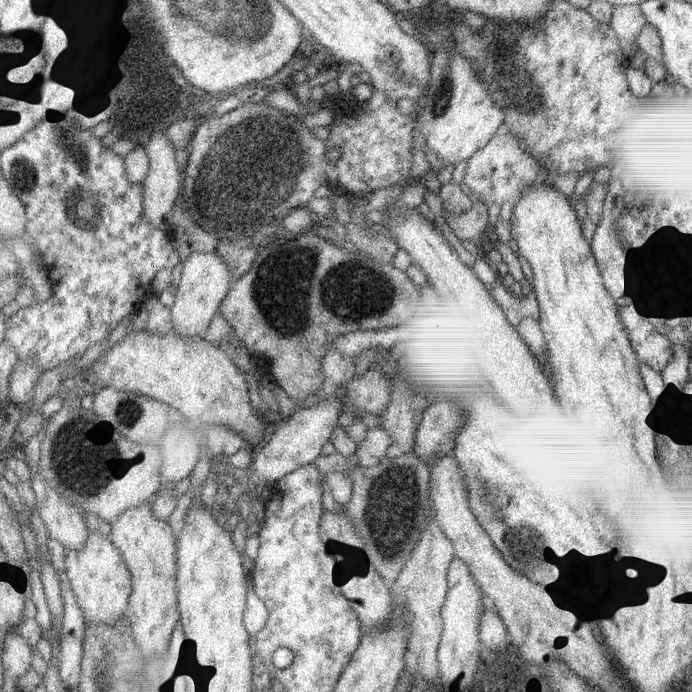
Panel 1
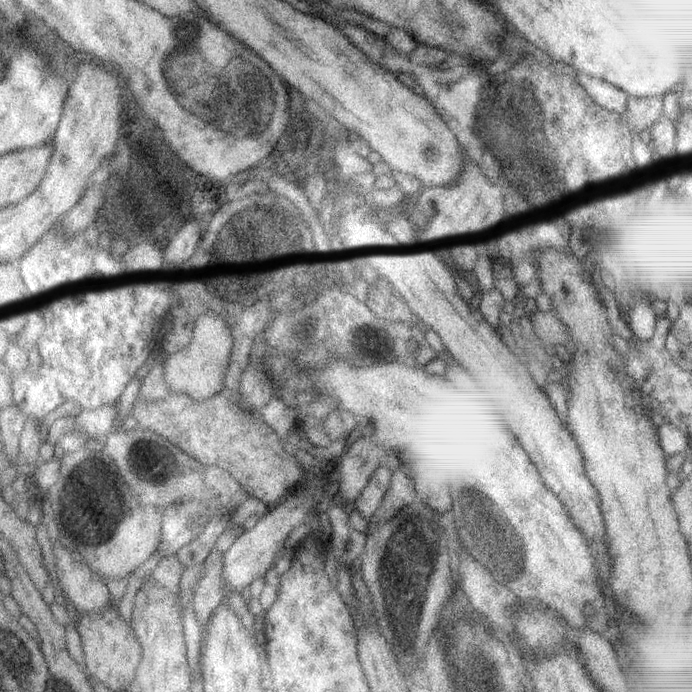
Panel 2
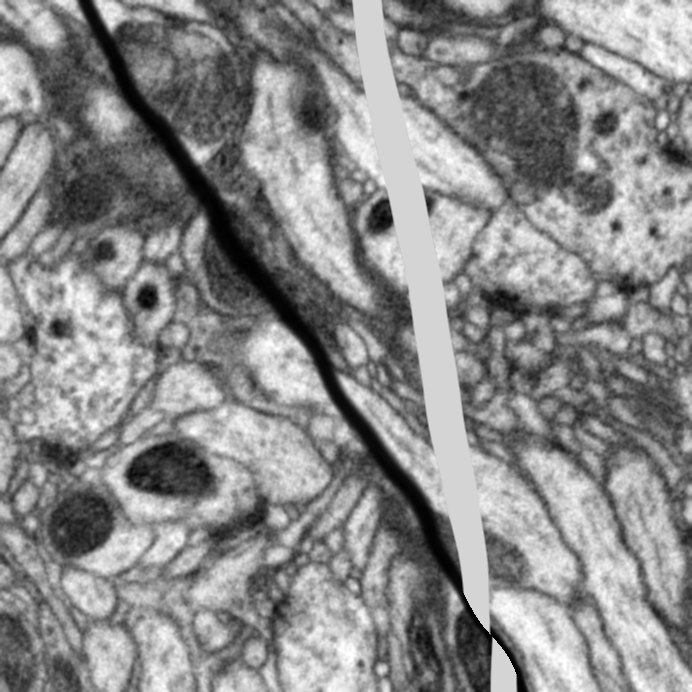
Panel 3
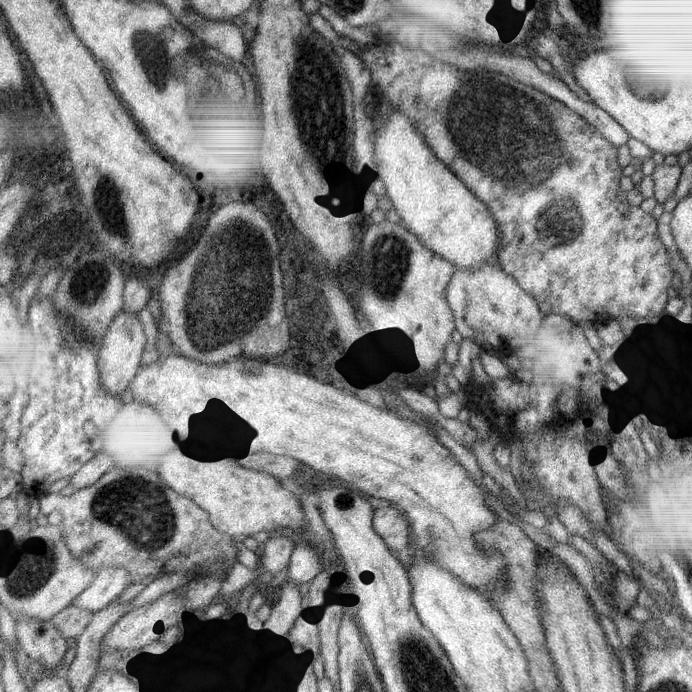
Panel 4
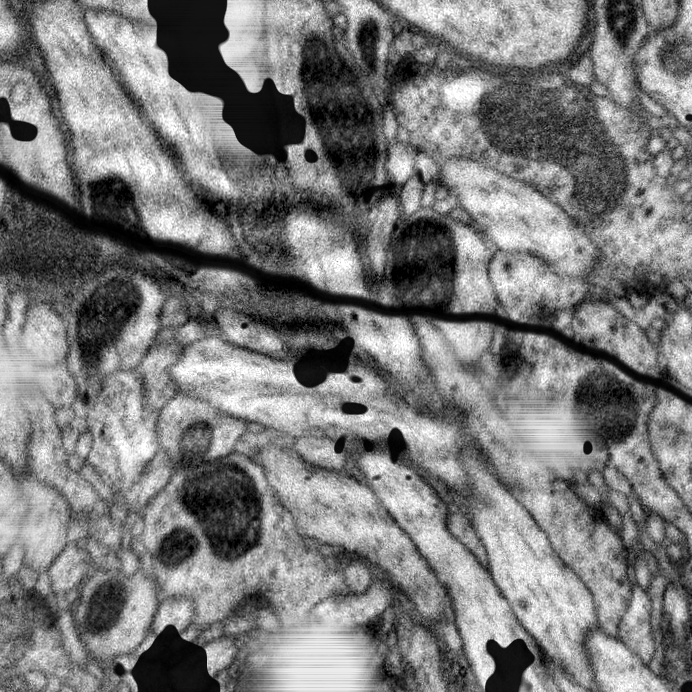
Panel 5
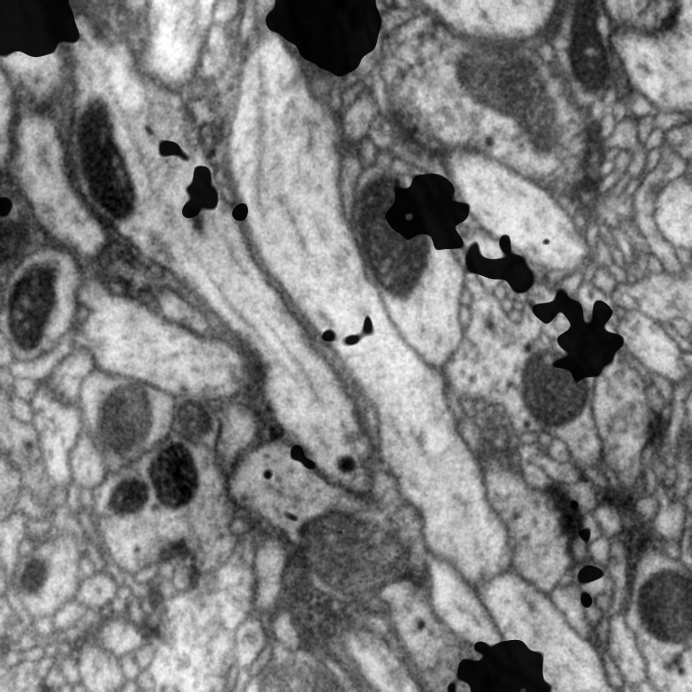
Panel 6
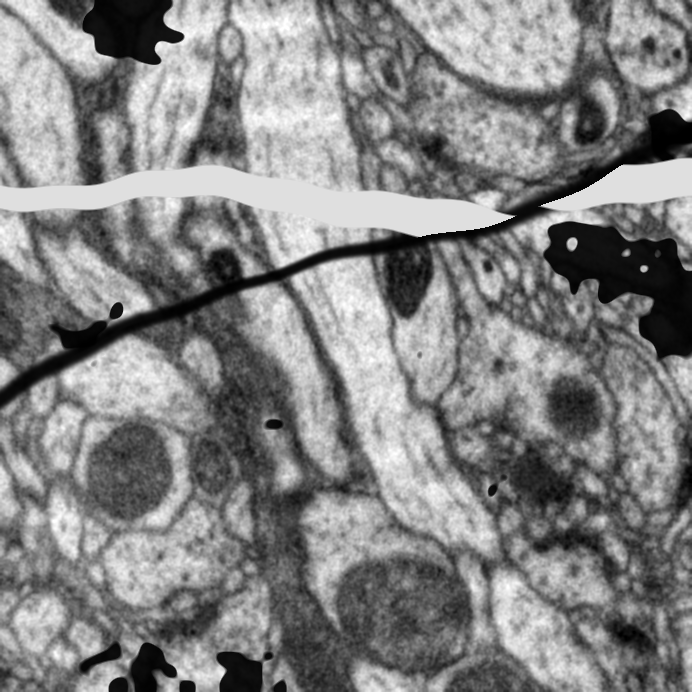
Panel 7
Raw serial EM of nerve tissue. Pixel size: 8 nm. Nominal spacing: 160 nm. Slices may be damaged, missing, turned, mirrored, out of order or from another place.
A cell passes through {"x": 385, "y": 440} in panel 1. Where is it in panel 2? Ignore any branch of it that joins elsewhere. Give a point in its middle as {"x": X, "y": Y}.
{"x": 371, "y": 498}

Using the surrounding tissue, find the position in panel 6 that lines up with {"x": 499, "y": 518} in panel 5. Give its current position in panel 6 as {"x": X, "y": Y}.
{"x": 444, "y": 482}

